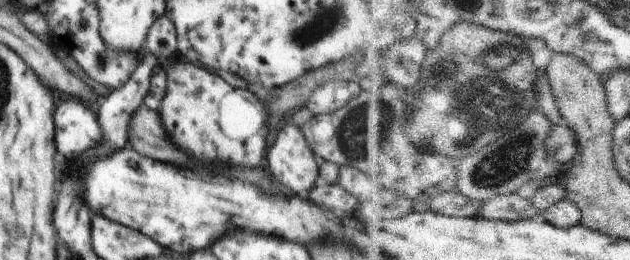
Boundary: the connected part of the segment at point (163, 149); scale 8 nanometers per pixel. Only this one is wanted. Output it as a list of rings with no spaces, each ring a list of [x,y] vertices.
[[[139,106],[133,113],[128,125],[127,135],[134,150],[152,160],[182,164],[186,168],[200,168],[190,164],[185,154],[169,139],[162,121],[156,111]]]

